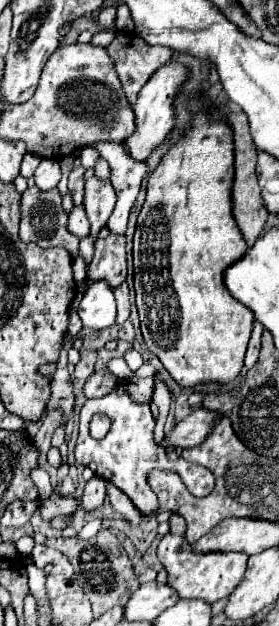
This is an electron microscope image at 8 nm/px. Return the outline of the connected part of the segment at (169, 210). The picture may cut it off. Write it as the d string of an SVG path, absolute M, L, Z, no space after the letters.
M197 104L193 106L193 126L191 130L161 158L161 164L157 166L157 170L149 176L147 182L147 200L139 212L139 220L137 220L137 230L135 230L135 246L133 246L133 266L135 266L135 294L137 294L137 310L139 310L139 318L141 318L141 334L143 340L147 344L147 348L161 360L161 364L165 366L165 370L171 374L171 378L181 386L181 388L195 388L199 384L209 384L209 382L217 382L217 384L229 384L233 382L241 368L243 368L243 358L247 352L247 344L249 344L249 336L251 336L251 326L253 326L253 312L249 308L245 308L243 304L239 304L229 292L227 288L223 288L223 268L227 268L227 264L231 264L231 260L237 260L239 256L243 256L243 252L247 250L247 244L231 216L231 180L233 180L233 144L231 144L231 130L225 124L225 120L211 120L209 112Z

